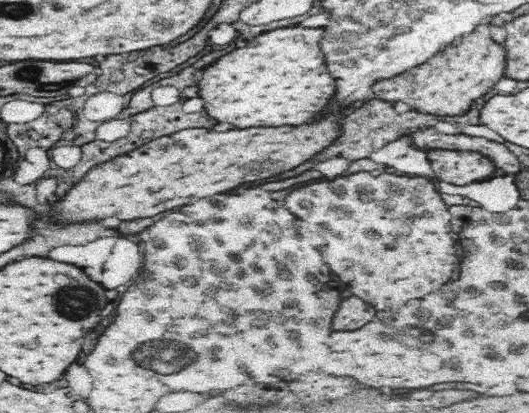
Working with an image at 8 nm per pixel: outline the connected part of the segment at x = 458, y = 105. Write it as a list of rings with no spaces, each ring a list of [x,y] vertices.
[[[482,24],[472,31],[472,35],[464,35],[464,39],[450,44],[448,51],[440,51],[440,55],[434,55],[428,63],[414,67],[408,73],[400,73],[390,79],[376,81],[376,87],[372,87],[372,93],[378,99],[390,101],[406,101],[412,107],[418,107],[420,113],[430,115],[464,115],[474,99],[482,97],[496,85],[500,77],[504,77],[504,61],[506,53],[502,45],[492,41],[490,37],[490,24]]]

